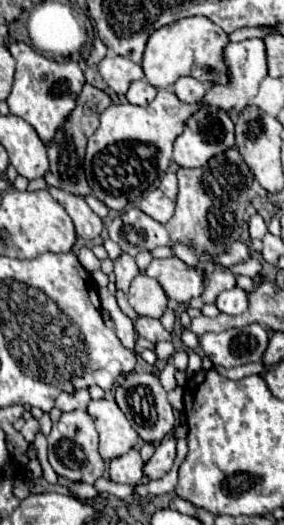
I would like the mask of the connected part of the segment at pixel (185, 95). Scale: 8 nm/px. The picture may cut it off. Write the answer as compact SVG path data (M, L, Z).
M179 77L179 81L173 85L173 91L181 101L197 103L205 95L207 87L201 81L195 81L195 77Z

